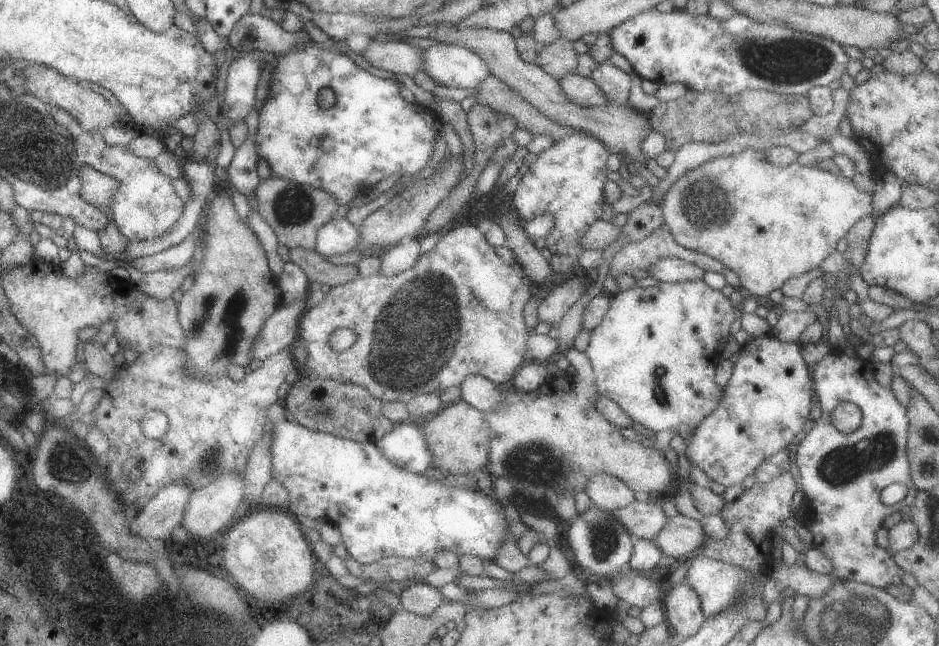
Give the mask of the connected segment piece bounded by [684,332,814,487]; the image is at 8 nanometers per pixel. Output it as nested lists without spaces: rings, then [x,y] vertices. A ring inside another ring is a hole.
[[[768,332],[753,337],[742,347],[718,406],[698,423],[690,438],[687,438],[684,457],[688,462],[706,472],[714,482],[729,487],[742,483],[766,458],[789,447],[794,437],[808,428],[811,424],[809,412],[814,392],[810,370],[800,353],[802,346],[800,342],[781,341]]]

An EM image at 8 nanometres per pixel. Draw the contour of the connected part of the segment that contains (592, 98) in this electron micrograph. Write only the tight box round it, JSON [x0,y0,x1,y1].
[559,73,608,107]

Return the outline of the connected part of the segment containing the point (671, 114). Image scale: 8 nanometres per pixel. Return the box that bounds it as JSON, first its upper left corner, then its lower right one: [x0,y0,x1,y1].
[649,89,816,152]

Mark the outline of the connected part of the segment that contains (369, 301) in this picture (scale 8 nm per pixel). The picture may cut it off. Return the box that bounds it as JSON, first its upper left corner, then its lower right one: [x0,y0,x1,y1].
[298,224,535,403]

